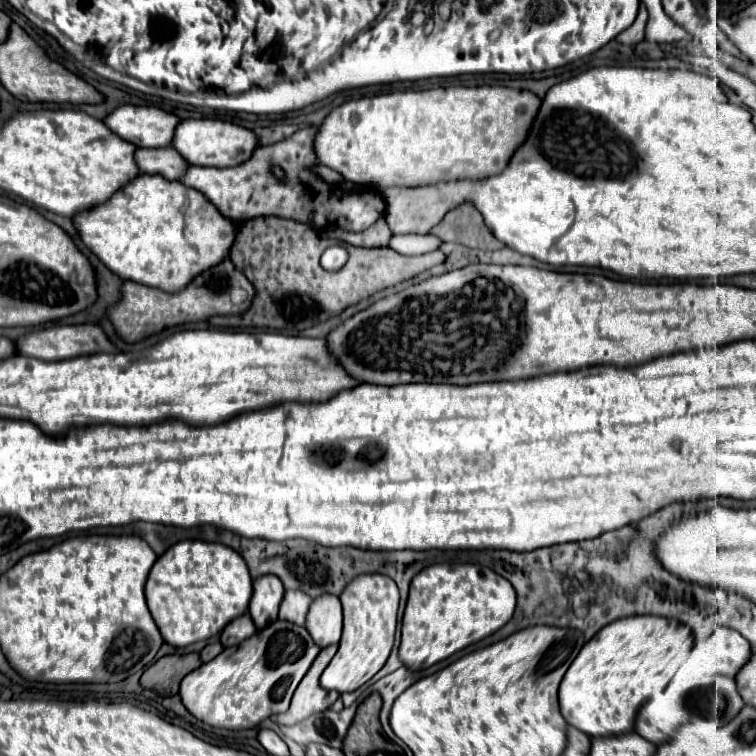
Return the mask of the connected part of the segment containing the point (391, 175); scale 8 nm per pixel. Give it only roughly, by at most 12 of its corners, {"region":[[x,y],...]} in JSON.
{"region":[[438,87],[336,107],[314,149],[346,181],[504,171],[540,97]]}

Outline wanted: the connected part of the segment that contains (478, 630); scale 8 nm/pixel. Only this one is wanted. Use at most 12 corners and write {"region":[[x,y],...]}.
{"region":[[436,563],[410,583],[400,661],[428,669],[504,627],[514,587]]}

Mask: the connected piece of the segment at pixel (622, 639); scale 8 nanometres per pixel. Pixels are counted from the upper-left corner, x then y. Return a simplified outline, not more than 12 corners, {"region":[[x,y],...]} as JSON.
{"region":[[634,615],[582,647],[562,717],[590,737],[632,731],[688,659],[690,627]]}

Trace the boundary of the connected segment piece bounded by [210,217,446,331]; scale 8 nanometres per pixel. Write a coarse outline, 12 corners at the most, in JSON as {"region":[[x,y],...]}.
{"region":[[242,223],[232,263],[256,287],[218,327],[308,329],[446,261],[340,243],[308,225]]}

